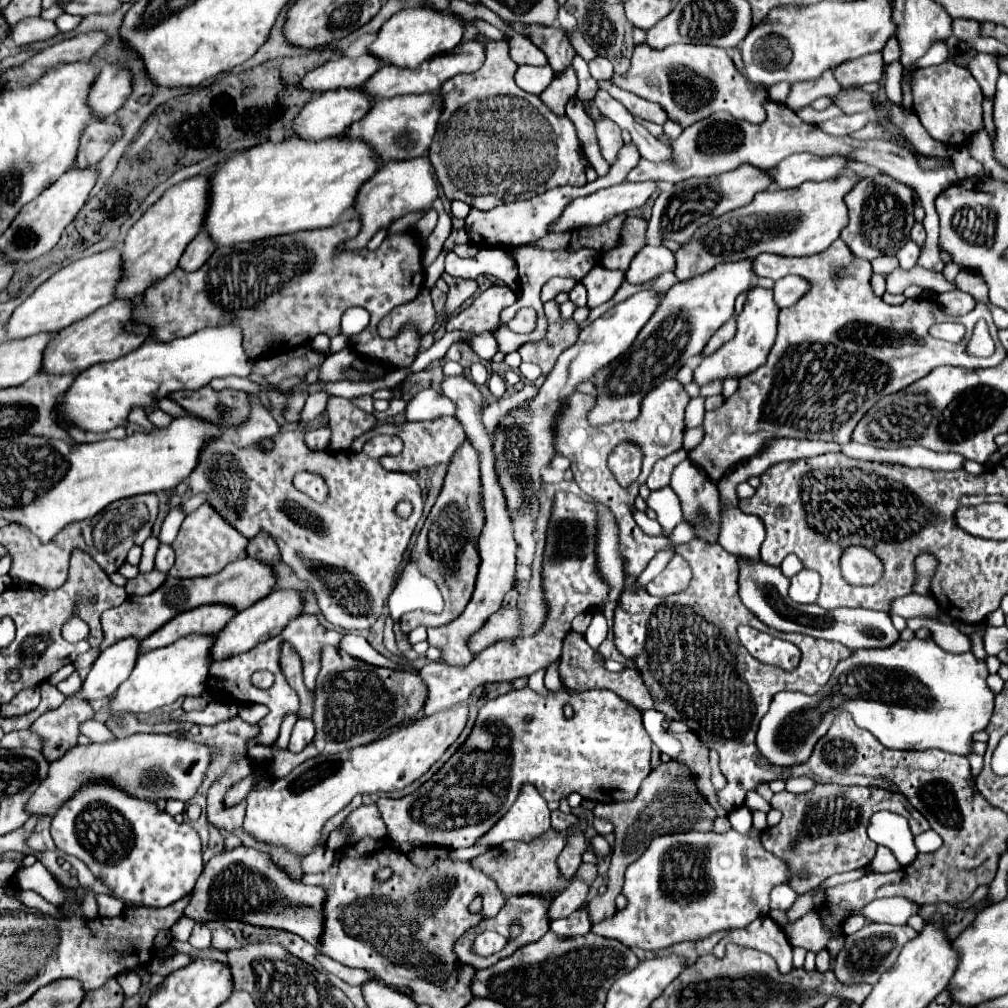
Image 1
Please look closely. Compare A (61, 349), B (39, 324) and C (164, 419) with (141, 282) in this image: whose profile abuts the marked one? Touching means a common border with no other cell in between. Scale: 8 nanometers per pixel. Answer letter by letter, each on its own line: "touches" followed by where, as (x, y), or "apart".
A: touches (124, 300)
B: touches (119, 272)
C: apart

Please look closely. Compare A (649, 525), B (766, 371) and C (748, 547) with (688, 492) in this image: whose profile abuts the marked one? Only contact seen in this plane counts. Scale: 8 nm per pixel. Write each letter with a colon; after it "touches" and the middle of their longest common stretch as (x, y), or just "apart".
A: apart
B: touches (702, 470)
C: touches (719, 520)

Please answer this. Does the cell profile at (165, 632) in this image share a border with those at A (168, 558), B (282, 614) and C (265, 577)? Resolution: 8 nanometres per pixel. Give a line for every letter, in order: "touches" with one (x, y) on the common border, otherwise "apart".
A: apart
B: touches (225, 624)
C: touches (189, 610)

